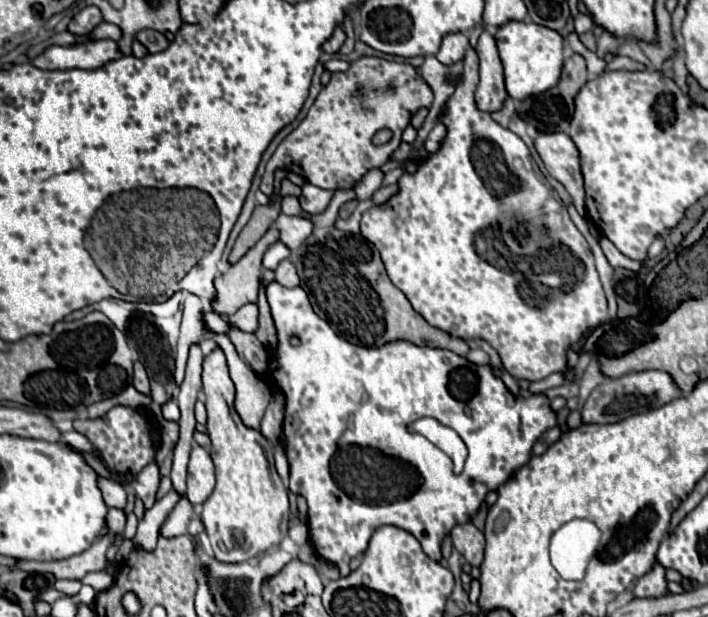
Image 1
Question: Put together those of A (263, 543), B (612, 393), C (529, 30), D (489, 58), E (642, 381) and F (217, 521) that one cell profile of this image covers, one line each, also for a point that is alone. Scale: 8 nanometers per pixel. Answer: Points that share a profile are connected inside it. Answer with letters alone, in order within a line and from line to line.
A F
B E
C
D

